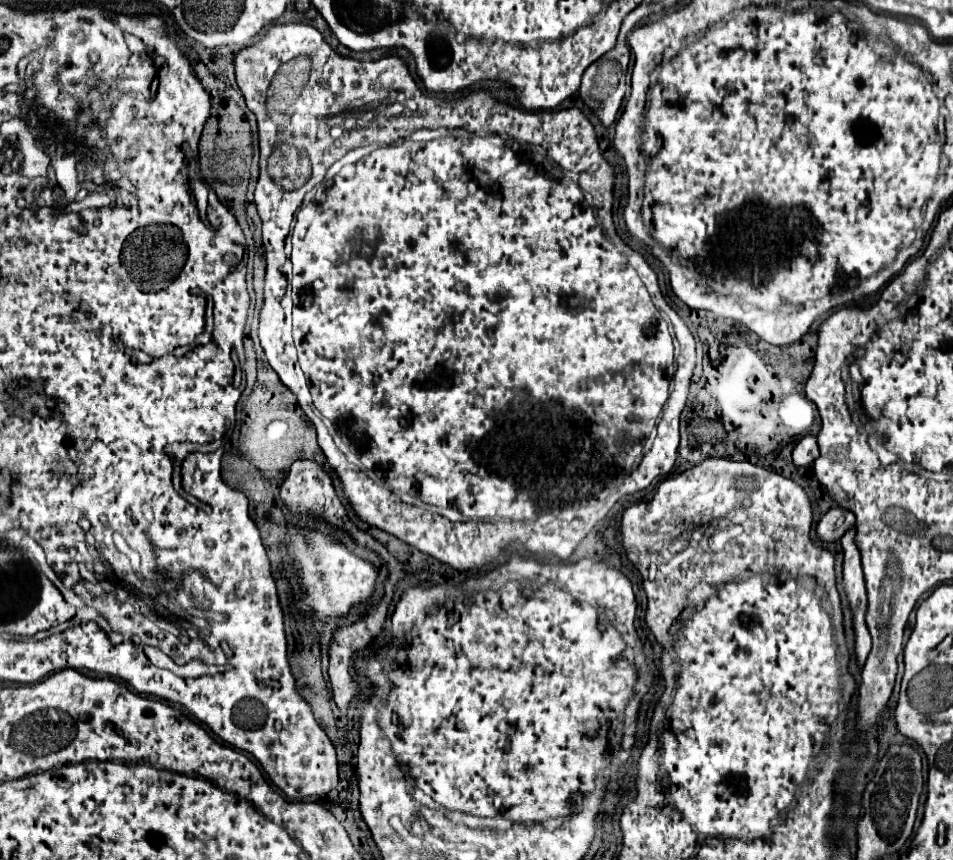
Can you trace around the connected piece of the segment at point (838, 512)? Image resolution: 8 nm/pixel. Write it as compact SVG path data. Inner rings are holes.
M830 508L820 524L816 526L816 532L818 532L818 538L824 540L824 542L836 542L842 538L842 534L854 526L854 514L848 512L846 508Z

